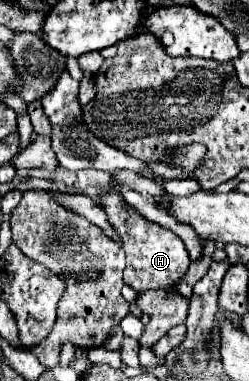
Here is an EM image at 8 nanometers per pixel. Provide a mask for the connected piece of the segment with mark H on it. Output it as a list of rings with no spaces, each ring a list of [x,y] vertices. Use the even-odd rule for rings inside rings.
[[[111,181],[111,185],[113,185],[113,191],[103,195],[103,211],[107,213],[117,233],[123,237],[123,249],[127,255],[127,267],[123,275],[125,285],[133,287],[139,293],[147,289],[173,289],[173,285],[183,277],[183,273],[191,263],[191,257],[183,241],[153,221],[147,221],[143,217],[127,217],[127,213],[121,209],[123,197],[119,193],[119,187],[115,181]]]

